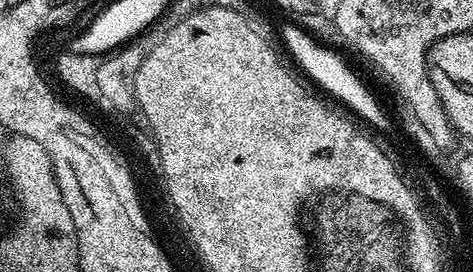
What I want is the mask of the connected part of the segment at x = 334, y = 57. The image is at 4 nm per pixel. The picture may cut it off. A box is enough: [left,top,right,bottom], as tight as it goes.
[280,24,388,131]

